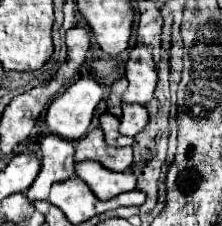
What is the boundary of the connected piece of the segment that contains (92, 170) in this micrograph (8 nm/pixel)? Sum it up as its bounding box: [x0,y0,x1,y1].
[75,160,137,200]

